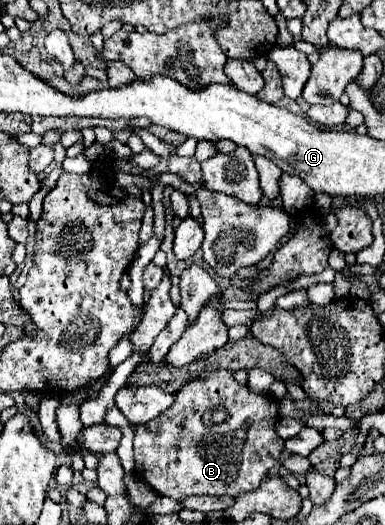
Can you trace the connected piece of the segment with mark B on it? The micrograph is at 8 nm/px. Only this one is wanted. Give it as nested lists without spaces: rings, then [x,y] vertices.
[[[212,370],[212,372],[202,372],[200,378],[196,378],[194,382],[186,382],[186,386],[182,386],[178,392],[176,392],[176,402],[166,410],[162,412],[160,416],[156,416],[154,420],[146,422],[146,424],[140,424],[136,426],[134,430],[134,472],[144,480],[148,482],[160,496],[168,496],[172,500],[182,500],[184,496],[190,496],[190,494],[216,494],[216,496],[236,496],[238,492],[248,492],[248,490],[256,490],[262,482],[262,478],[268,474],[268,470],[280,460],[280,454],[282,454],[282,446],[284,446],[284,440],[276,434],[276,422],[280,420],[280,408],[278,408],[278,400],[270,394],[256,394],[252,392],[246,384],[240,384],[234,380],[234,374],[230,370]]]

